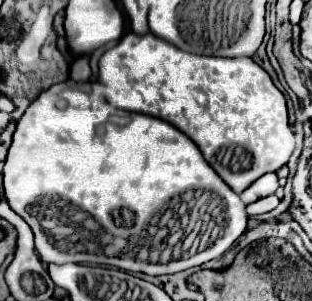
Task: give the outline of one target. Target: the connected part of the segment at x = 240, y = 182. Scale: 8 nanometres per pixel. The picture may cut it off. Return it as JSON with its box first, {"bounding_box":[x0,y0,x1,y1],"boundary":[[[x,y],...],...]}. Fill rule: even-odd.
{"bounding_box":[97,33,295,193],"boundary":[[[127,33],[119,39],[119,43],[115,47],[107,49],[99,57],[97,81],[105,87],[105,97],[113,107],[163,119],[163,121],[175,125],[179,131],[183,131],[199,147],[205,161],[215,169],[215,173],[235,193],[241,193],[243,189],[247,189],[261,175],[283,167],[295,149],[295,135],[287,121],[285,97],[273,85],[267,71],[263,67],[259,67],[251,57],[225,59],[225,57],[191,55],[151,33],[147,33],[147,35]],[[231,145],[243,147],[245,153],[251,157],[251,163],[243,173],[231,173],[227,167],[217,163],[215,155],[221,149],[227,149]]]}

